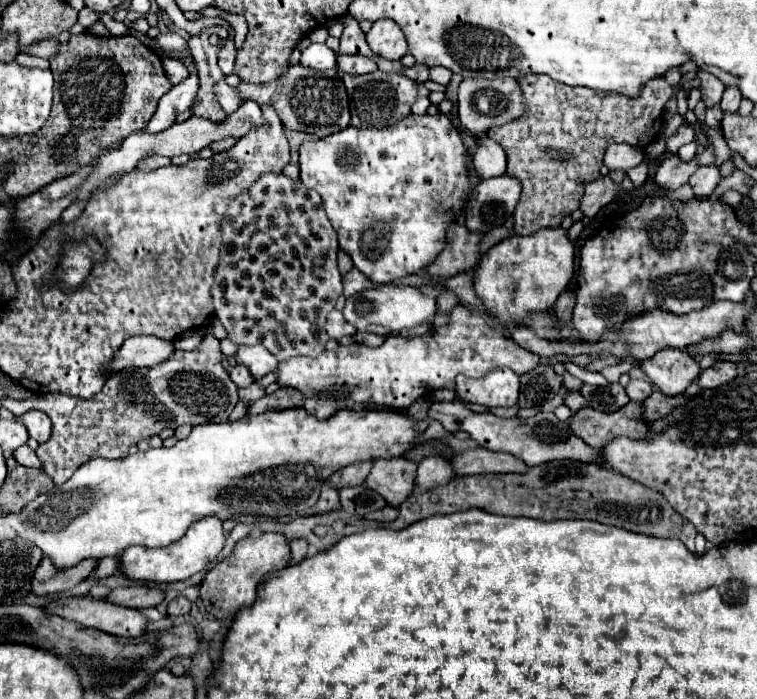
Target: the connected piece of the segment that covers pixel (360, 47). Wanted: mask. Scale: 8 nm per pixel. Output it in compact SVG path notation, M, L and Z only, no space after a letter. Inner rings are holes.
M344 14L340 22L344 24L344 32L340 36L340 54L362 54L368 58L374 56L366 44L364 32L358 26L358 20L352 18L352 14Z

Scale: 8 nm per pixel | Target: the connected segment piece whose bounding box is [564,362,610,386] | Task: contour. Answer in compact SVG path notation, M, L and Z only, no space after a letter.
M564 362L564 368L566 368L572 376L580 378L580 380L586 382L586 384L596 384L596 386L602 386L602 384L606 386L606 384L610 384L602 374L598 374L598 372L588 372L588 370L572 364L572 362Z

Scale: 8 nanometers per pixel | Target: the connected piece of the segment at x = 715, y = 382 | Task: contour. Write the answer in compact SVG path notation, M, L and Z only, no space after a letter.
M716 362L710 368L700 372L696 384L700 388L716 388L716 386L722 386L724 382L730 382L732 378L736 378L736 364L732 364L732 362Z

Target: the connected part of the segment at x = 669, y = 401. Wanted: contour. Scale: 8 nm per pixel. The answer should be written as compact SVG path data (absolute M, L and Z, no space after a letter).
M652 392L648 398L646 398L646 410L642 414L642 418L648 422L656 420L656 418L662 418L664 414L672 412L676 406L680 404L680 396L666 396L662 392Z

